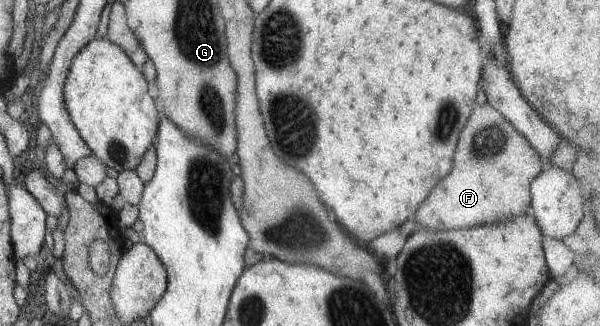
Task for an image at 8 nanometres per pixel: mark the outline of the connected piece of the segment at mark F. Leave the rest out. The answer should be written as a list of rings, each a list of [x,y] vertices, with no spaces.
[[[487,103],[476,104],[459,134],[451,172],[431,188],[415,211],[414,222],[445,232],[523,216],[530,213],[531,180],[542,168],[539,154],[498,110]]]

